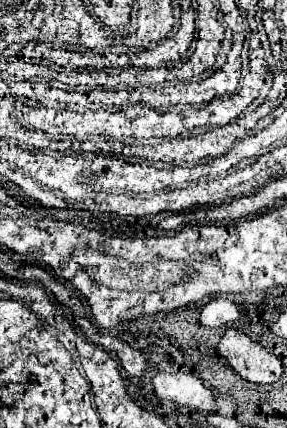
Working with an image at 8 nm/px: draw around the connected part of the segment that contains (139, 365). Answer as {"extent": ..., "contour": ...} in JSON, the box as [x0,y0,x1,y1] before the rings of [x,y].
{"extent":[121,347,147,377],"contour":[[[127,347],[127,353],[121,357],[123,361],[123,369],[131,375],[131,377],[143,377],[147,371],[147,359],[143,353],[139,353],[133,347]]]}

